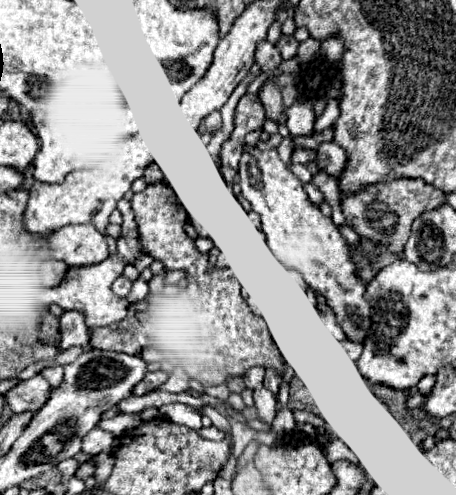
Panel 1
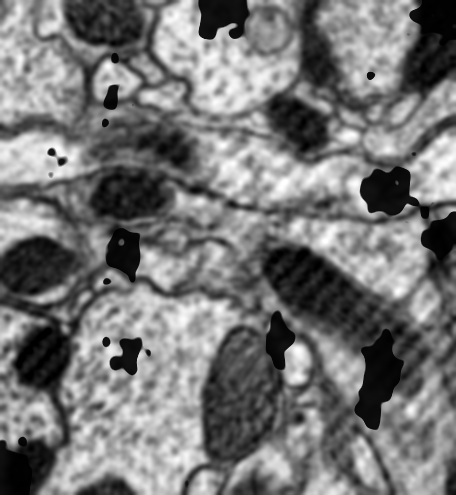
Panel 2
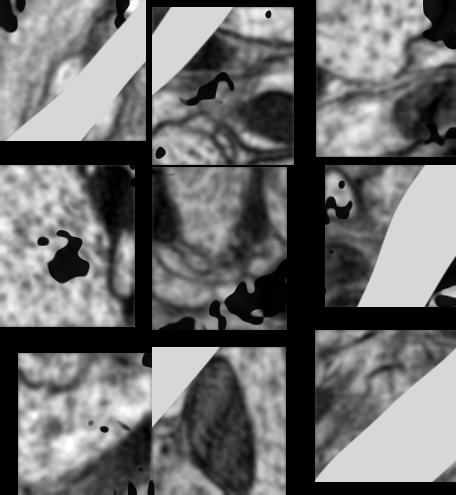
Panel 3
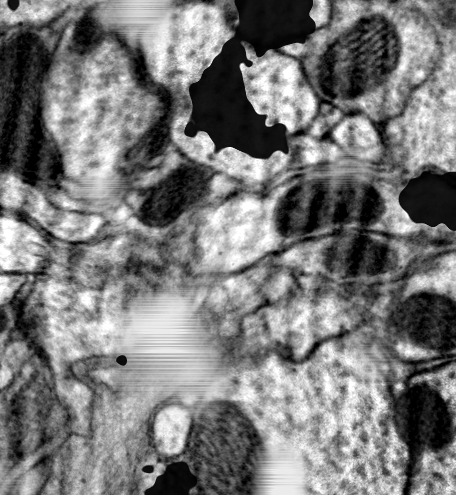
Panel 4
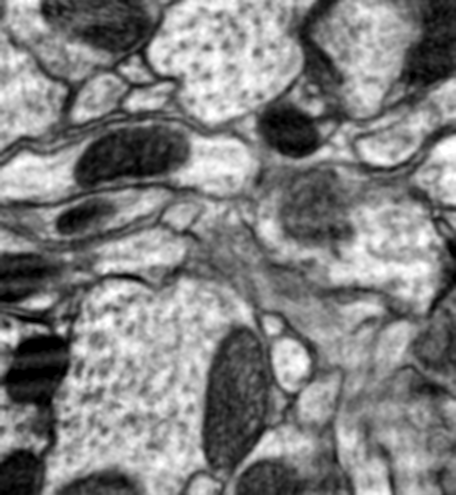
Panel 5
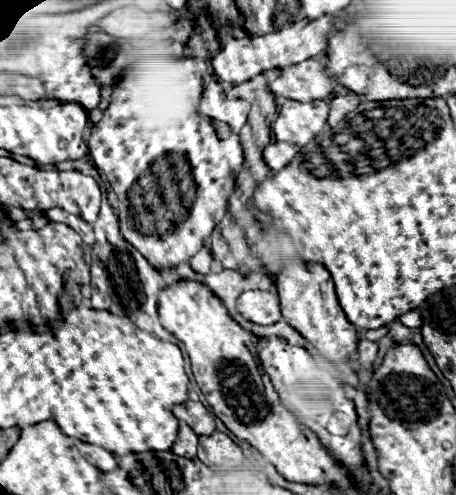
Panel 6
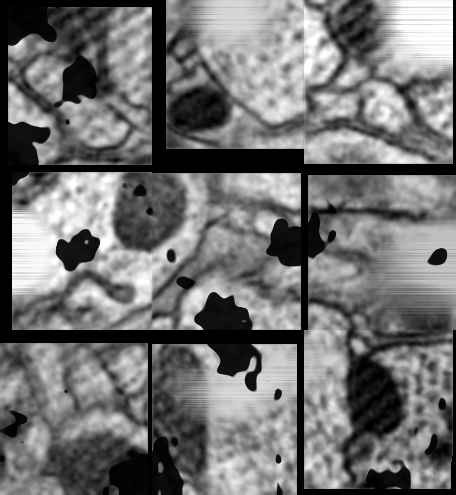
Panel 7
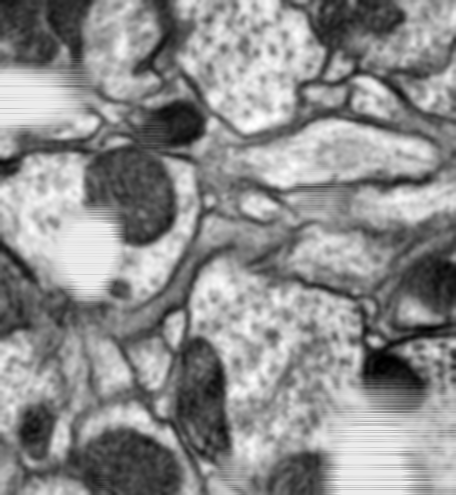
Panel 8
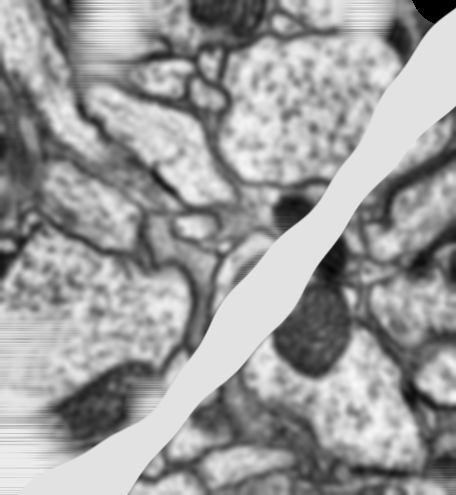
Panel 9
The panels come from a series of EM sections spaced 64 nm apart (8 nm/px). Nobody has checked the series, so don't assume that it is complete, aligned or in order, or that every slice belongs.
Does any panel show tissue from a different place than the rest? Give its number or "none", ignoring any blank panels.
1

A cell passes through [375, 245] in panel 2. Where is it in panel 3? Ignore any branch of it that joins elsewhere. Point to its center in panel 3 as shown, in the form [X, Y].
[38, 443]

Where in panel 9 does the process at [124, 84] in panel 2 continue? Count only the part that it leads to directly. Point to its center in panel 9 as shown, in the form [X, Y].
[166, 78]

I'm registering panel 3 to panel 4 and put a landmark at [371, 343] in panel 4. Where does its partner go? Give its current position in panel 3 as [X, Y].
[218, 128]

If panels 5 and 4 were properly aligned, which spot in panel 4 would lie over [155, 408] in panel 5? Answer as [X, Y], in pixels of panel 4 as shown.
[322, 480]

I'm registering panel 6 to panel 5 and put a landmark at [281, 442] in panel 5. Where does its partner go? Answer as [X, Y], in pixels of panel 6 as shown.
[370, 75]

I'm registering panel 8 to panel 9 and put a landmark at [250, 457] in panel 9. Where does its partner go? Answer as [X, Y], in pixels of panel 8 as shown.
[103, 346]

